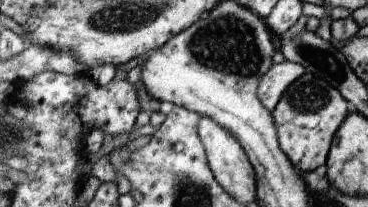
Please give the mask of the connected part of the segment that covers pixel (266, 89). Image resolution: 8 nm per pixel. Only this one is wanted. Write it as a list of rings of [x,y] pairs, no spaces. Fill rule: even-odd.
[[[287,60],[273,64],[261,79],[261,83],[259,83],[257,97],[261,99],[261,103],[265,105],[268,111],[272,112],[279,103],[285,88],[289,87],[293,81],[305,73],[304,67]]]

